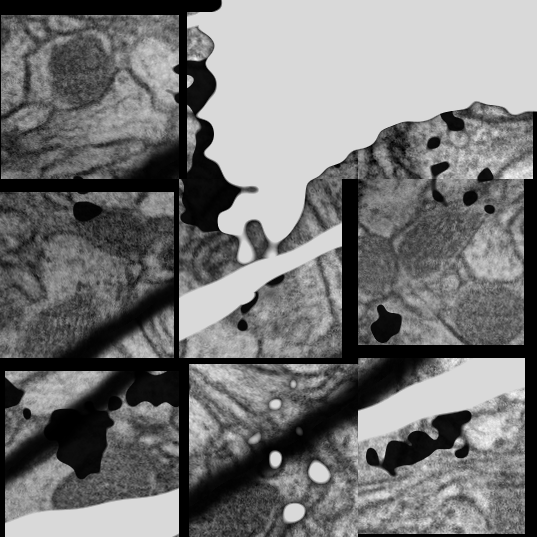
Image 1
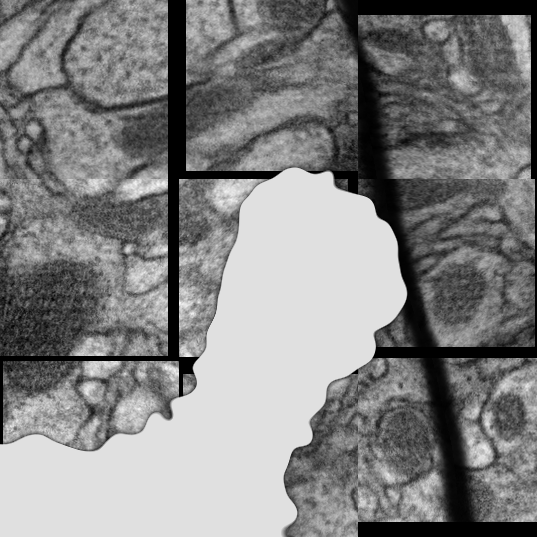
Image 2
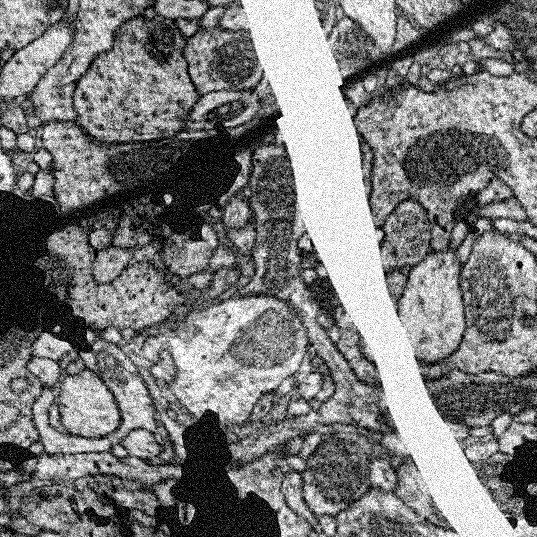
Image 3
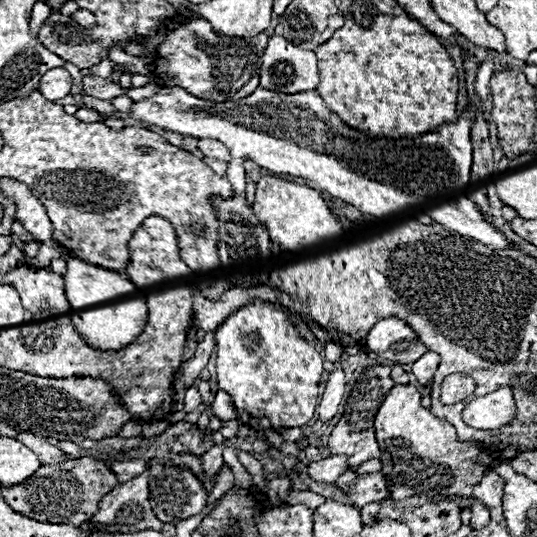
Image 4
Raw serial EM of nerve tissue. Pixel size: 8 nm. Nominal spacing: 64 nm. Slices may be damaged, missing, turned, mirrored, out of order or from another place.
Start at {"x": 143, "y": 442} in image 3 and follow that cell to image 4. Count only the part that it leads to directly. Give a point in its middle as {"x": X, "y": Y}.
{"x": 327, "y": 471}

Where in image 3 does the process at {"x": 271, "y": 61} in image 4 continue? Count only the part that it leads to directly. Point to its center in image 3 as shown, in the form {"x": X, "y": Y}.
{"x": 216, "y": 110}

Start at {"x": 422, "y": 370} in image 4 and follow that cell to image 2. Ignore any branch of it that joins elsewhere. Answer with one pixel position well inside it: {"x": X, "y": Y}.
{"x": 93, "y": 391}

